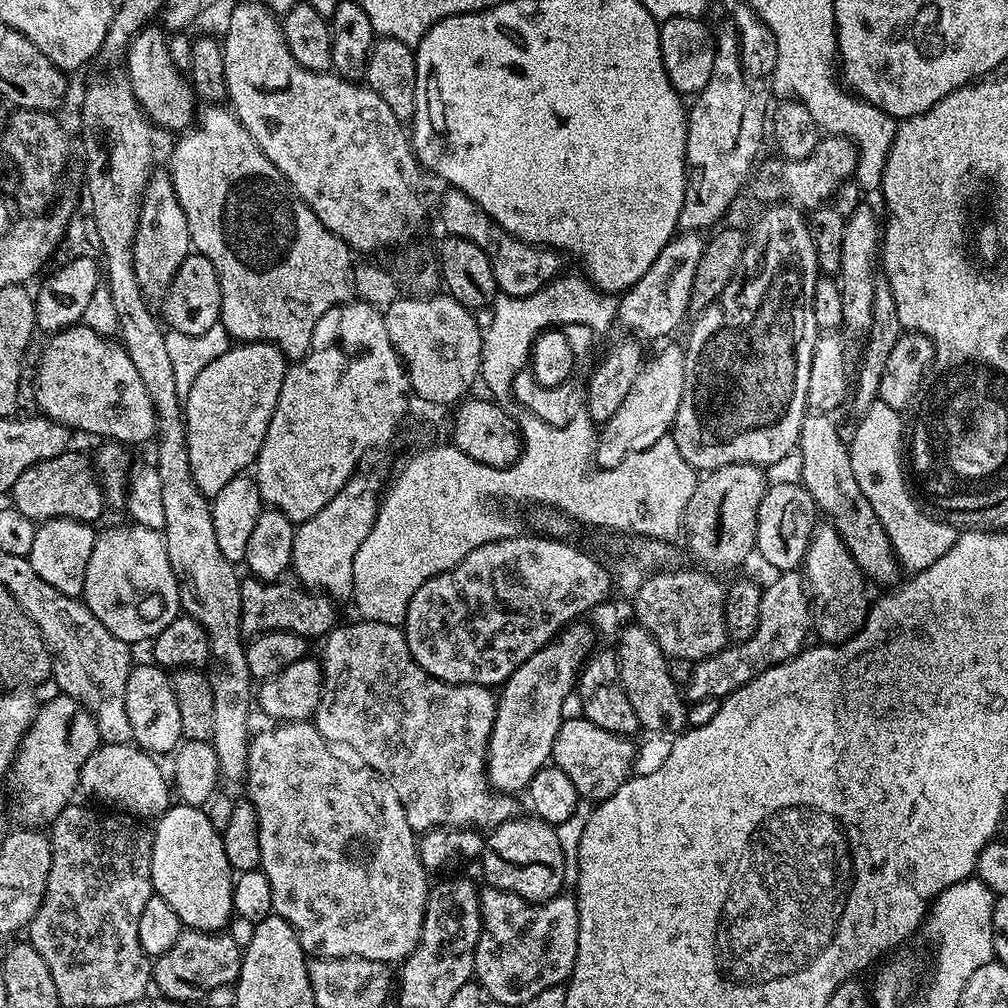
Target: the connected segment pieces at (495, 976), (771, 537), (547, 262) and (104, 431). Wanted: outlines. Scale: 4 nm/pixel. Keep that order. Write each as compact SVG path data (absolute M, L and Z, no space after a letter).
M491 886L479 889L481 934L476 948L475 979L500 1004L519 1006L542 990L563 985L571 976L578 950L578 906L575 895L529 902Z
M803 483L771 485L758 506L755 555L757 557L760 555L770 567L776 568L777 573L797 571L801 567L808 549L808 537L811 536L814 521L817 519L815 516L818 516L816 503L811 494L804 489Z
M449 187L447 191L440 200L440 220L445 228L443 231L450 236L466 238L466 242L474 242L474 246L482 246L486 258L490 258L494 282L503 295L529 296L561 275L561 253L557 249L527 244L525 240L510 235L505 228L499 228L490 214L486 214L486 210L482 210L482 206L474 202L474 198L462 194L454 187Z
M76 323L47 337L36 368L37 409L77 433L104 436L100 438L125 446L149 443L156 435L156 415L130 354L123 343L107 340L86 325Z

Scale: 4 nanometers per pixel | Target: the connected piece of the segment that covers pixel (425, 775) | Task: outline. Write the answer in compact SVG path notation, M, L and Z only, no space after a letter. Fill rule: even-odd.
M363 618L357 619L357 624L344 624L332 629L327 636L323 637L324 656L322 655L322 683L320 686L320 701L316 707L314 723L324 739L335 742L337 745L345 744L353 748L359 759L369 768L390 782L394 786L394 794L402 802L402 810L406 810L406 822L410 822L412 831L423 834L434 828L471 828L473 830L491 830L497 824L513 819L517 815L517 797L512 794L501 794L495 791L488 782L488 770L486 761L488 759L488 739L492 733L492 723L496 717L497 693L491 687L482 684L447 684L422 670L418 662L412 660L408 649L408 643L403 631L397 625L383 624Z

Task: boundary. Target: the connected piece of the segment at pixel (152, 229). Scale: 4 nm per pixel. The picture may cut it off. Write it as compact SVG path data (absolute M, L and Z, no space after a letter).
M153 174L148 177L148 185L140 198L140 221L134 238L134 274L138 278L138 286L149 301L159 301L168 292L168 287L174 282L182 262L193 251L190 230L186 222L186 214L178 202L178 194L174 194L172 178L167 174Z

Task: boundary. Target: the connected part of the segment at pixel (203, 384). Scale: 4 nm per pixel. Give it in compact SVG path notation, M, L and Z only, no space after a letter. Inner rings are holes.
M254 340L229 347L222 358L214 358L214 362L194 378L194 386L190 386L190 394L183 397L182 407L190 474L202 495L216 496L230 478L247 473L255 465L287 372L284 351L277 344Z

